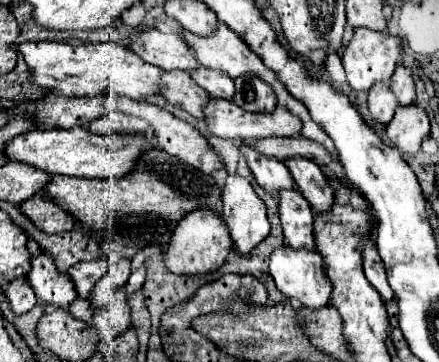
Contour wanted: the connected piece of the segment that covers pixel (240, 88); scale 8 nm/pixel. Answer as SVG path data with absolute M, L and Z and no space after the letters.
M242 74L234 80L236 92L232 96L234 104L248 112L272 112L276 106L276 94L270 84L260 80L256 74Z

